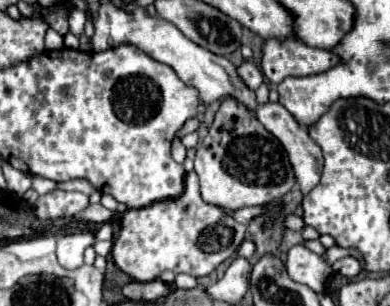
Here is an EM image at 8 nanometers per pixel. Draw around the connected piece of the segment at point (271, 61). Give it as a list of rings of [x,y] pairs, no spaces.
[[[269,39],[263,43],[263,59],[261,59],[261,71],[263,75],[273,81],[273,83],[281,83],[285,77],[309,77],[309,75],[319,75],[323,71],[329,71],[331,67],[343,63],[339,55],[325,51],[325,49],[317,49],[317,47],[309,47],[305,43],[299,43],[297,39]]]

